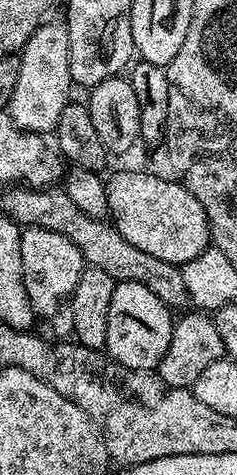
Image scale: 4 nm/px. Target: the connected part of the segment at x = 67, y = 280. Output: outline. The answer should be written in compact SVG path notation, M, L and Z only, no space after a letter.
M40 227L22 229L20 263L24 263L24 287L28 291L28 299L35 314L42 319L56 315L59 307L69 302L84 268L80 251L72 239L64 239L64 235Z

